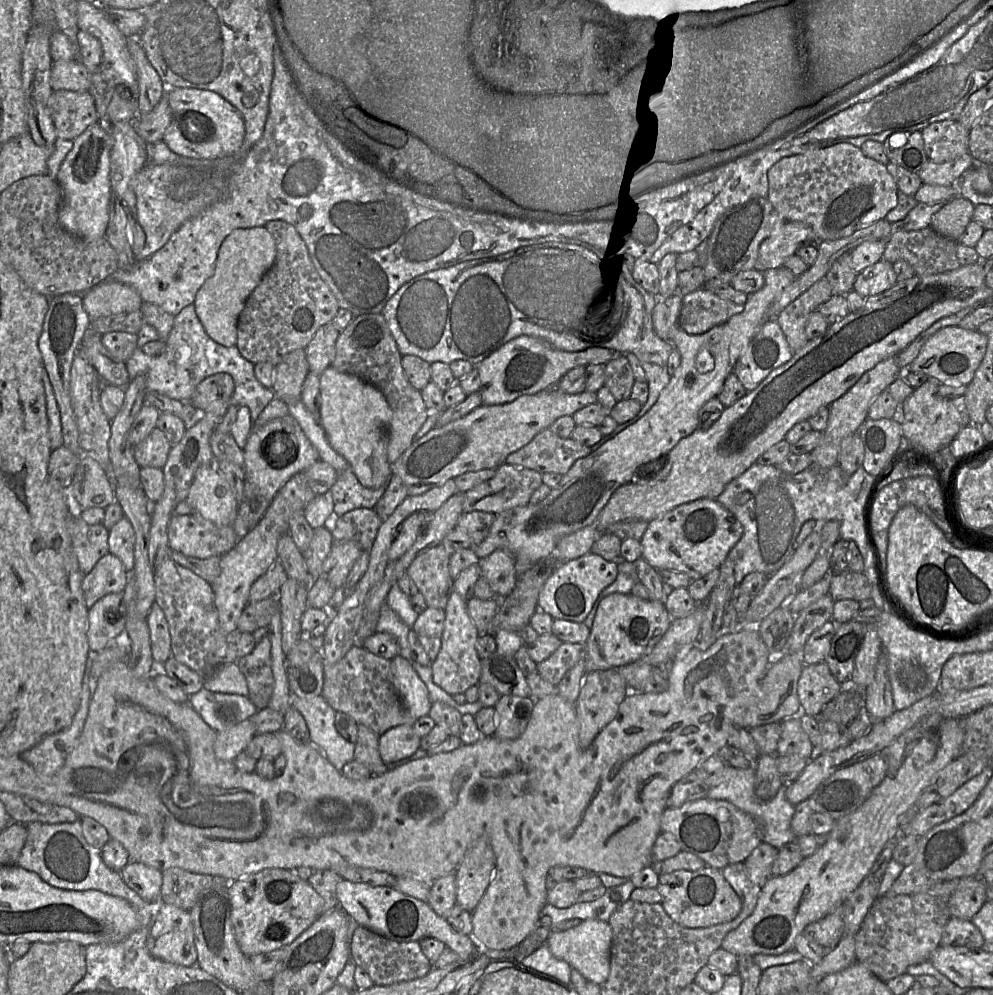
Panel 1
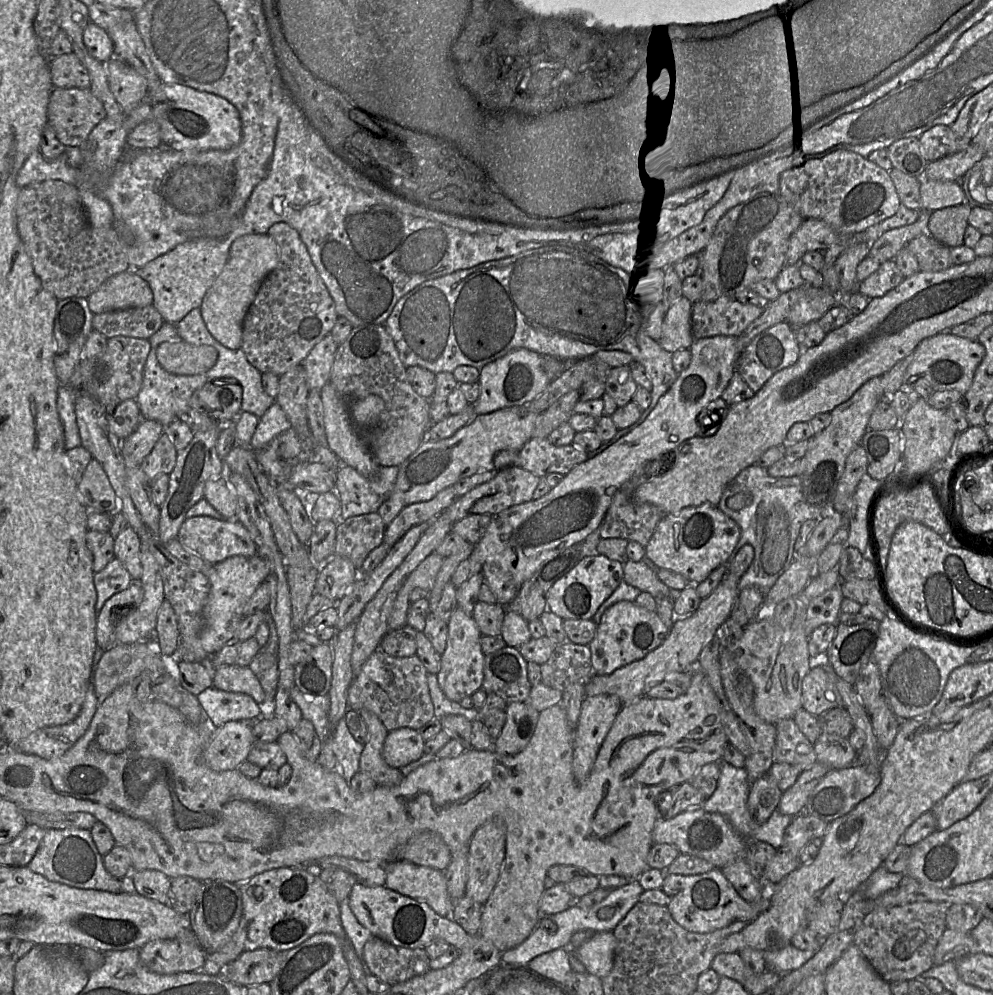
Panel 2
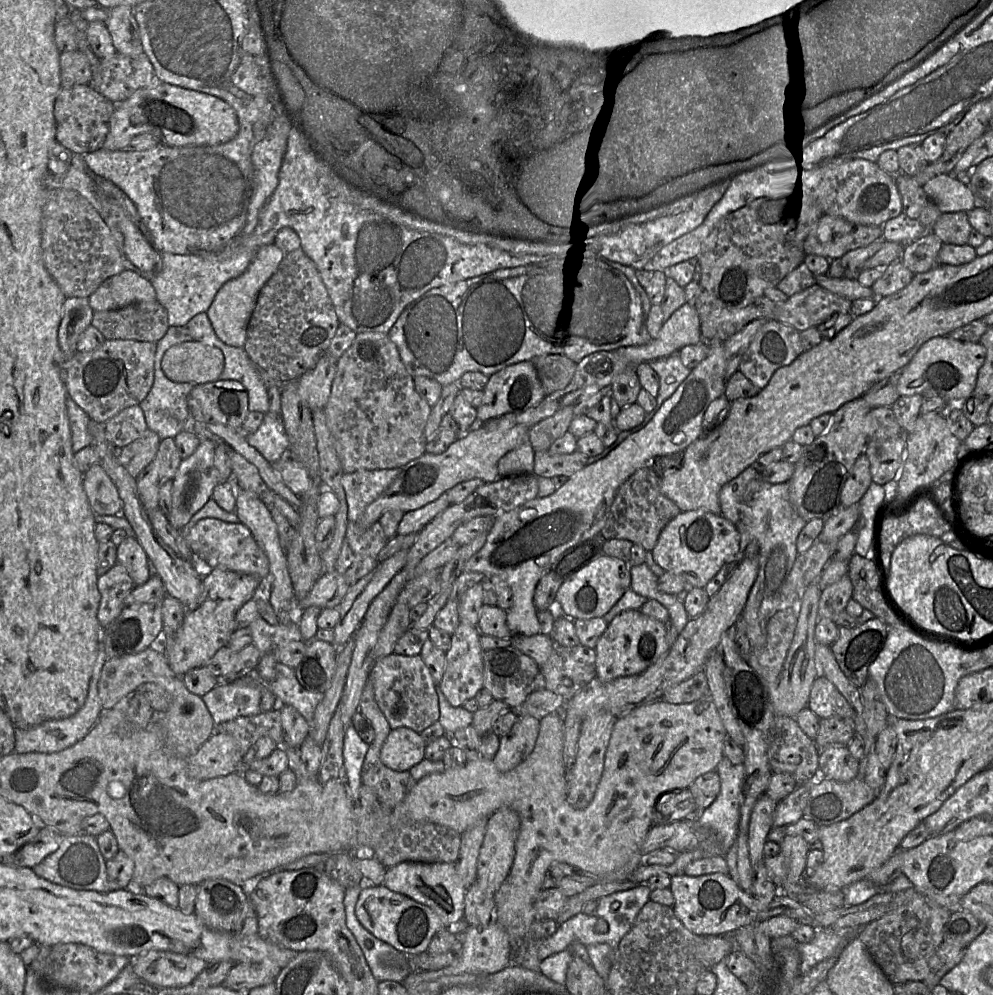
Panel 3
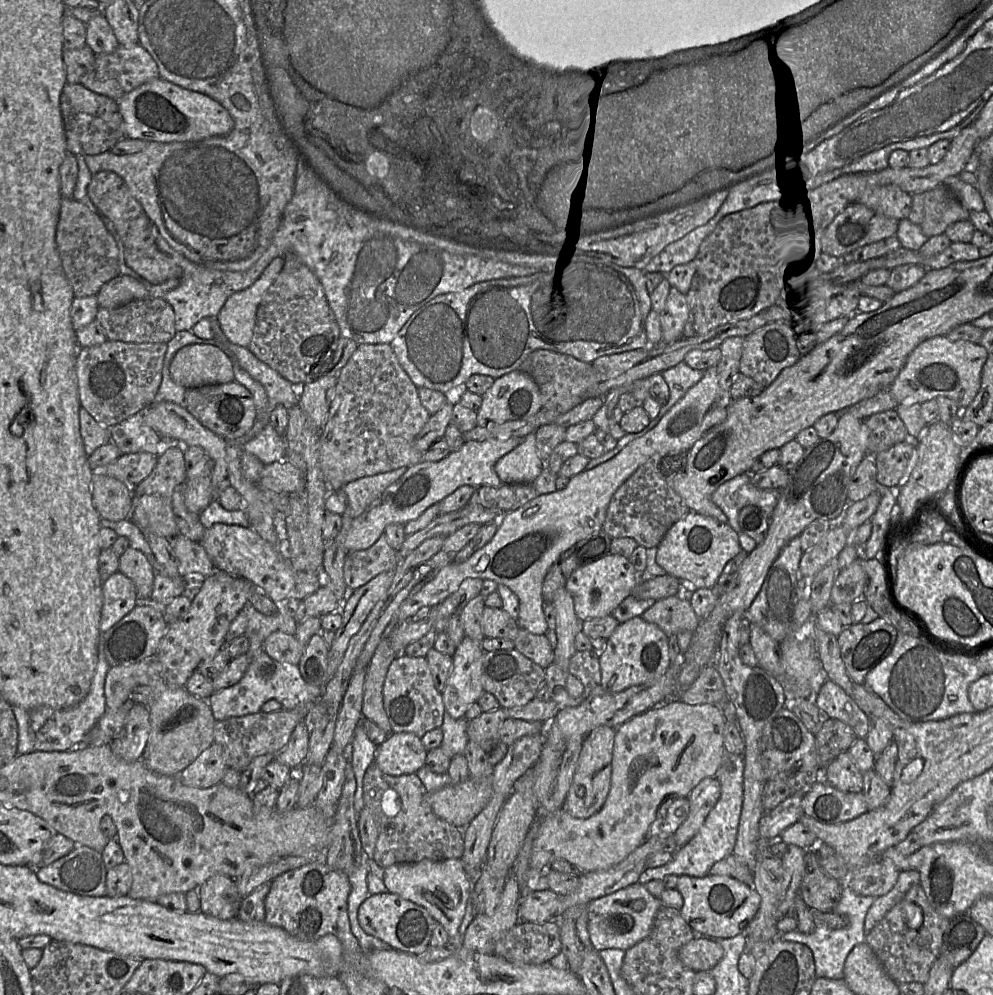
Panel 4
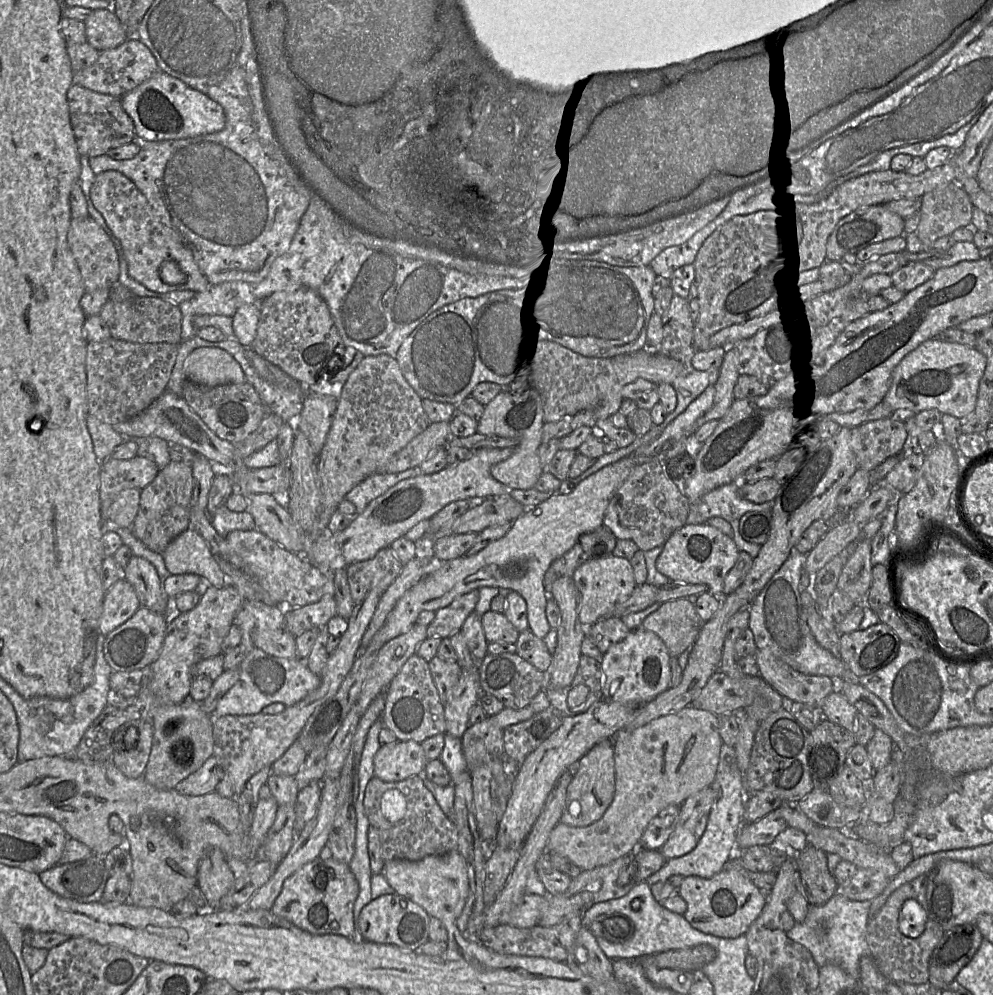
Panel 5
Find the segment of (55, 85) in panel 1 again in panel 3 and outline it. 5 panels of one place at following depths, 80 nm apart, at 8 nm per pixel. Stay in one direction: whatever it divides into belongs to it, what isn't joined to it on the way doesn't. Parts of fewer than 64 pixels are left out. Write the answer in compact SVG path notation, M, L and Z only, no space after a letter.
M83 51L60 53L62 88L88 85L92 79L92 65Z

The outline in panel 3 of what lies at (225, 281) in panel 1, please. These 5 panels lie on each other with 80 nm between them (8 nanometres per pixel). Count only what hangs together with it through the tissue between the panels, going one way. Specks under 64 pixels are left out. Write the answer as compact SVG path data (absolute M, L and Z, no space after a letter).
M268 244L257 249L246 270L238 277L226 282L217 292L206 314L211 322L217 337L225 344L244 348L247 336L247 327L258 295L278 269L282 260L282 252L276 244Z

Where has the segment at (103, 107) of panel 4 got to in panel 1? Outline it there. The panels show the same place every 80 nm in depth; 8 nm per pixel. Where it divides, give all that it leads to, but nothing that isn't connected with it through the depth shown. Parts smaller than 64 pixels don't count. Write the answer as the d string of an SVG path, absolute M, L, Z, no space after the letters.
M89 91L52 92L48 107L60 139L74 141L90 125L100 120L94 97Z

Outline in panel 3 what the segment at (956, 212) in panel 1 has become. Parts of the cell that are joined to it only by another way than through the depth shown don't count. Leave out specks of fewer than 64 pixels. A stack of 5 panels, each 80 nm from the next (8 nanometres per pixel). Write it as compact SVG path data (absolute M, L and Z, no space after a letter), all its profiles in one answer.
M959 211L942 213L928 232L936 235L943 244L965 245L972 229L967 212Z

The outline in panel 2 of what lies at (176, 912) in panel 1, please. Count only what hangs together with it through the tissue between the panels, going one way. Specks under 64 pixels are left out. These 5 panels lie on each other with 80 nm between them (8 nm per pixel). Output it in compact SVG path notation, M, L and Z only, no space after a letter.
M175 939L154 940L140 949L140 960L150 971L169 975L199 971L206 961L206 952L198 943Z

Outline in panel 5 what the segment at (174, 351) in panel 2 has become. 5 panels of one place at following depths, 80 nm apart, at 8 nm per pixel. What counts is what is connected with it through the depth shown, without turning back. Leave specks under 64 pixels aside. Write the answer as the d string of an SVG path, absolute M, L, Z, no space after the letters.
M217 347L193 350L184 361L183 371L186 380L207 387L247 382L240 364Z

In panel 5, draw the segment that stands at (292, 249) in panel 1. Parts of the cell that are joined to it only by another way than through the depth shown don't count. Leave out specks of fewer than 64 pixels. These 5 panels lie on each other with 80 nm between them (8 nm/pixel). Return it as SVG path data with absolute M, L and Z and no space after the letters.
M305 287L294 292L274 292L261 302L259 324L251 349L310 391L332 391L329 390L332 387L330 376L344 366L341 362L344 345L325 301L315 290Z

